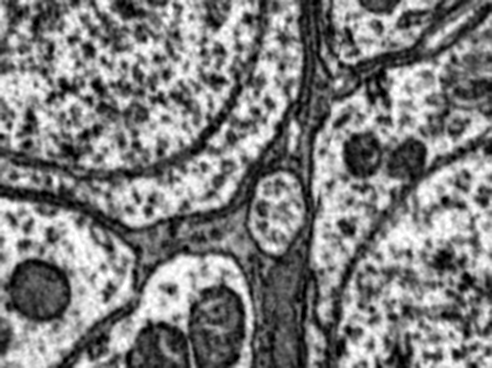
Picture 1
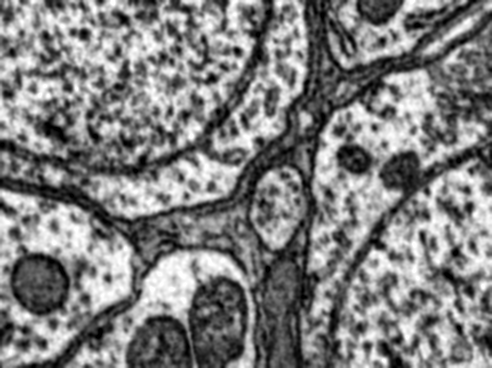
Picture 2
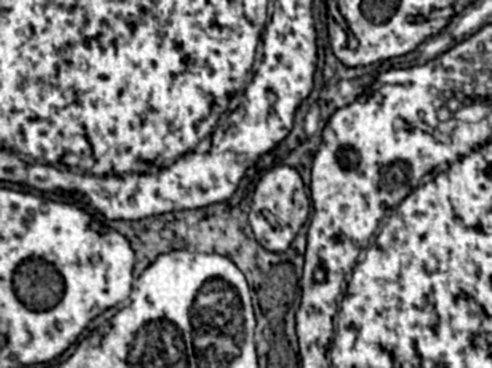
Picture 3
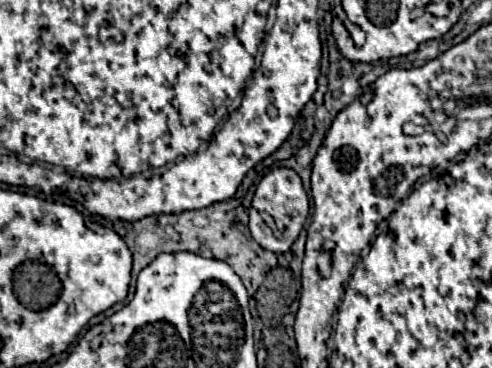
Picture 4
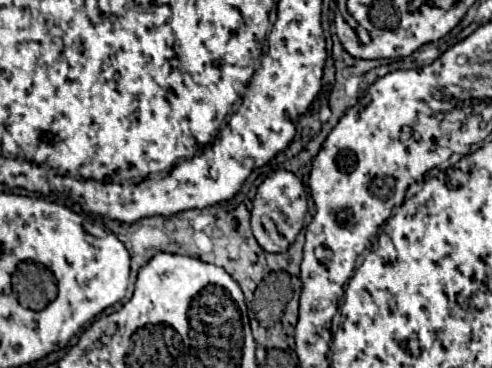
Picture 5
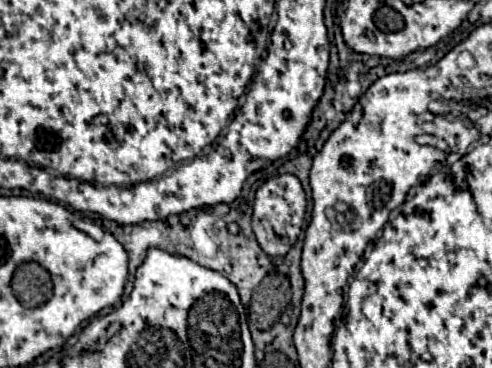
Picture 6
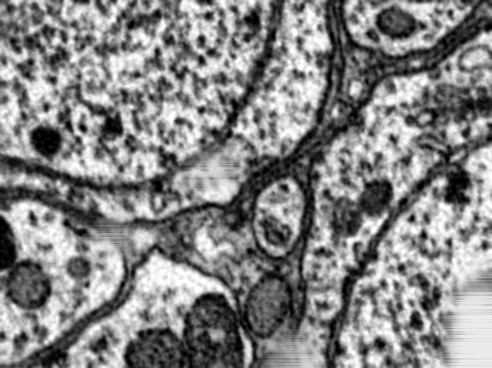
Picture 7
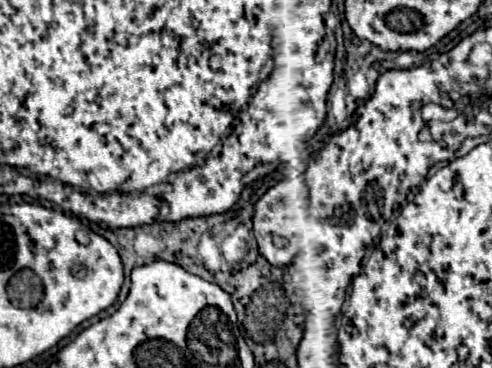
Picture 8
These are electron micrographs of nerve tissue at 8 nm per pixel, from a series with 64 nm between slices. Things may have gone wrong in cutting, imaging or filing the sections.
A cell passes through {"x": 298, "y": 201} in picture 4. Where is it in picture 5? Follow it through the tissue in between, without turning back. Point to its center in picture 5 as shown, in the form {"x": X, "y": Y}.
{"x": 282, "y": 198}

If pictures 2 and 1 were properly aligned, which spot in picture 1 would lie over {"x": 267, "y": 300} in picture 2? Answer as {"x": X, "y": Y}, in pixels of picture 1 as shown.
{"x": 265, "y": 308}

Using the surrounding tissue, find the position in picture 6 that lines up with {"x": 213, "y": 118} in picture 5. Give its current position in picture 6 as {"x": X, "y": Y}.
{"x": 213, "y": 118}

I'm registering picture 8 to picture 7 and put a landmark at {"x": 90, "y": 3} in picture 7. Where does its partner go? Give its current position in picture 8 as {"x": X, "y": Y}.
{"x": 90, "y": 7}

